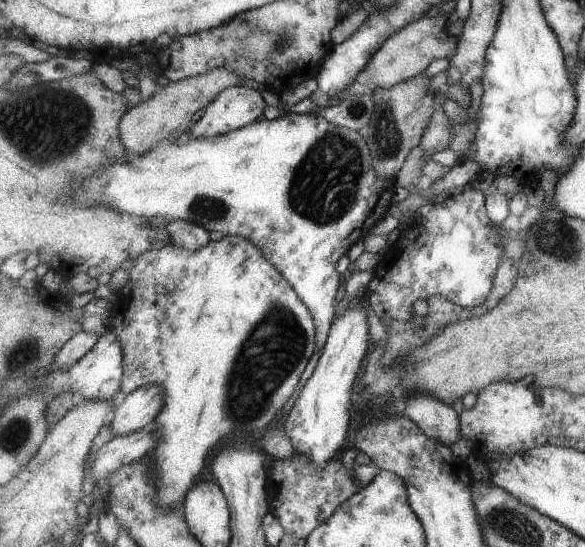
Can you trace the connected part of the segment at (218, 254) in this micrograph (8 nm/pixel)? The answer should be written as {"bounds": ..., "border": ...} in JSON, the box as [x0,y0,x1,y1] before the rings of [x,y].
{"bounds":[109,235,317,510],"border":[[[242,235],[215,236],[205,247],[195,251],[185,249],[177,244],[165,246],[160,250],[149,250],[134,260],[134,264],[127,273],[126,284],[116,292],[116,299],[110,305],[111,327],[109,327],[109,331],[117,334],[123,346],[125,366],[122,391],[128,395],[149,384],[162,385],[165,390],[165,405],[155,421],[155,429],[160,435],[160,444],[156,447],[156,451],[151,452],[149,463],[151,463],[158,479],[156,502],[168,510],[181,510],[186,495],[200,481],[199,477],[207,465],[209,453],[219,449],[215,445],[225,443],[229,439],[243,441],[253,431],[262,427],[265,429],[269,427],[269,423],[276,422],[281,409],[287,405],[287,401],[297,391],[297,385],[301,383],[301,375],[303,375],[309,359],[317,350],[317,325],[314,314],[311,313],[302,297],[299,297],[291,282],[287,281],[287,278],[266,258],[263,250],[255,245],[255,242]]]}

